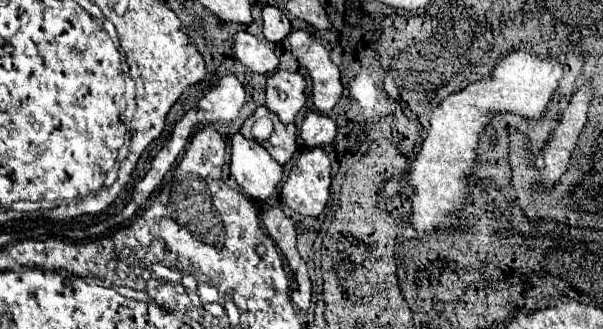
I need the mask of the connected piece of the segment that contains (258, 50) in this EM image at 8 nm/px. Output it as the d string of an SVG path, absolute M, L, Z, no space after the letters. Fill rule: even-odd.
M238 32L234 36L234 54L248 70L256 74L276 72L280 64L274 46L258 40L248 32Z

